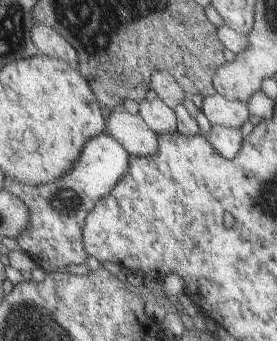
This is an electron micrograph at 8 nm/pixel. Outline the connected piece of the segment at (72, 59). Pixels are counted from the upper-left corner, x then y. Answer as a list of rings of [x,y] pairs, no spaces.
[[[36,23],[33,29],[33,42],[40,54],[52,59],[61,59],[77,68],[78,52],[70,42],[66,41],[55,29],[48,24]]]

